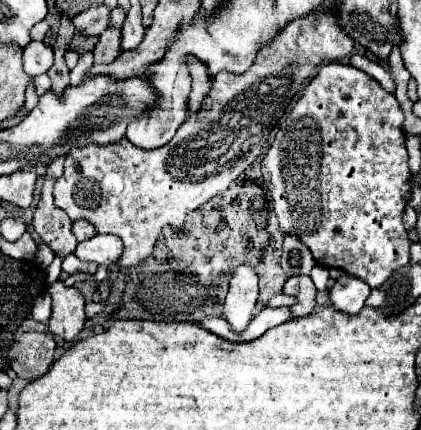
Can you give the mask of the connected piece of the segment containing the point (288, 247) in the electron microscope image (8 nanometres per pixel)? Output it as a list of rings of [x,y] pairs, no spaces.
[[[294,236],[284,238],[282,248],[282,268],[288,276],[296,274],[310,274],[310,270],[316,266],[310,250]]]

